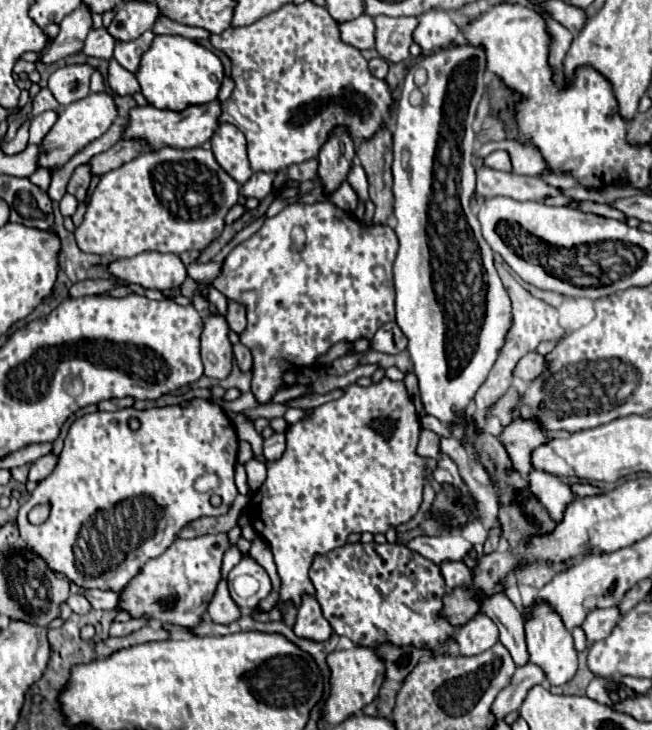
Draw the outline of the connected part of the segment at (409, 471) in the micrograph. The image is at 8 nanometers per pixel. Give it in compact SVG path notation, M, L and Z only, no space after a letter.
M387 377L369 387L349 385L341 399L309 411L309 419L287 427L287 449L283 457L281 461L267 463L267 481L251 497L247 507L255 531L261 533L273 549L275 565L281 575L281 601L299 605L303 593L313 595L313 585L307 575L313 555L325 555L325 551L345 545L351 533L387 533L389 525L401 525L415 517L427 477L437 465L433 459L415 453L419 433L417 411L405 385Z

